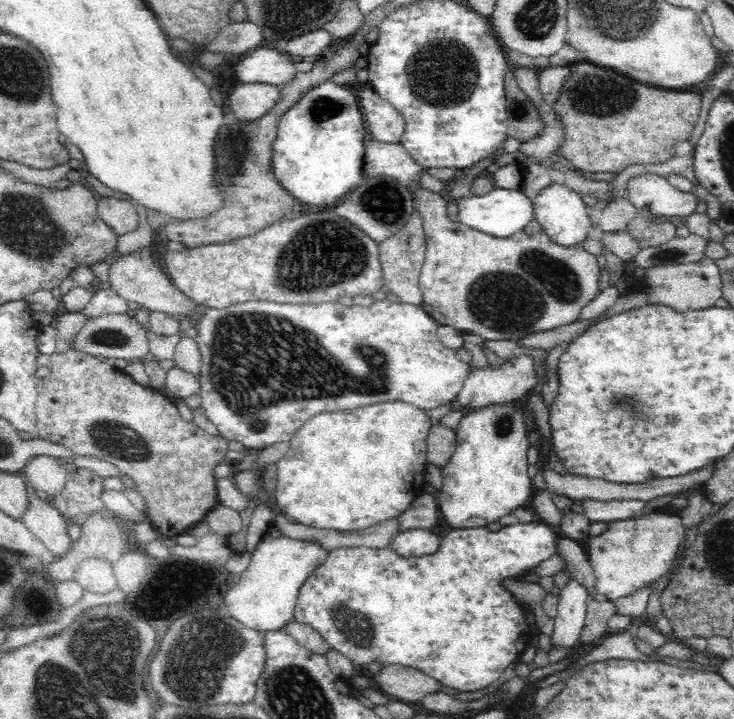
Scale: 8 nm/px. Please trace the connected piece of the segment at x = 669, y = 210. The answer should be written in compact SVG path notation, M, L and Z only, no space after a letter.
M644 172L630 178L626 196L636 209L666 217L692 215L699 202L693 192L674 188L667 176L656 172Z

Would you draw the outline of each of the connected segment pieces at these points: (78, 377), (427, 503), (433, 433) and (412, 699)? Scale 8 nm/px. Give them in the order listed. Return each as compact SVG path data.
M71 348L50 355L40 351L35 362L50 368L48 376L35 377L39 436L44 440L65 444L76 455L90 455L111 462L120 473L132 478L135 489L144 498L145 518L156 529L159 537L174 541L179 534L185 534L204 521L205 515L212 509L221 506L214 468L224 460L229 450L224 436L216 437L206 432L193 420L187 422L178 413L176 403L166 394L152 386L142 386L123 370L101 362L84 351Z
M424 490L416 496L406 510L399 513L399 519L404 529L414 528L414 526L423 526L424 528L438 526L440 507L437 498Z
M443 422L430 427L427 436L428 462L436 463L441 468L454 455L457 448L457 432Z
M387 663L380 672L374 674L374 680L383 690L385 696L404 703L419 703L429 691L440 691L440 684L414 667Z

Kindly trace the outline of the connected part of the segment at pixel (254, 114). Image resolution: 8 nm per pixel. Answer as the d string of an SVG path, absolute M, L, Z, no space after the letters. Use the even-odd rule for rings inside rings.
M239 82L232 90L230 106L238 118L258 118L278 102L281 87L273 82Z

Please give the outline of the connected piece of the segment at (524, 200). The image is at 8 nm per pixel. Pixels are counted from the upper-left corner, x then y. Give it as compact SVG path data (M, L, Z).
M495 187L487 194L469 194L466 198L458 199L458 221L474 230L481 230L486 234L505 238L511 236L516 230L524 228L533 220L533 205L531 200L521 190L508 190Z

